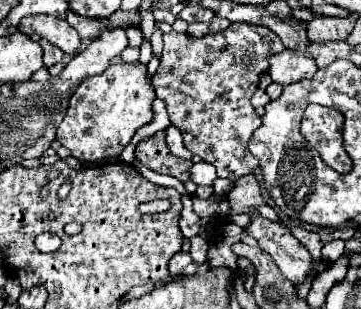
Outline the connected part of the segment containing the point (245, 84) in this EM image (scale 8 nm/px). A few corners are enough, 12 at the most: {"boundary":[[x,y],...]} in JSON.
{"boundary":[[246,22],[162,34],[152,78],[184,146],[258,168],[250,98],[284,46]]}

